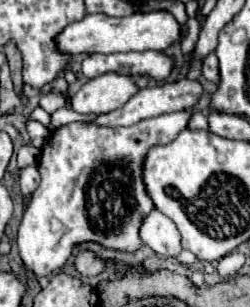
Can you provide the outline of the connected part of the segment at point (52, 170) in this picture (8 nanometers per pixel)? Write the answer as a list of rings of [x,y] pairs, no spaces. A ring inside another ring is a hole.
[[[179,111],[143,119],[131,127],[69,123],[55,129],[41,149],[37,165],[41,183],[19,225],[17,247],[27,269],[45,277],[61,269],[77,245],[89,241],[123,253],[141,249],[139,225],[155,209],[143,185],[143,157],[147,149],[175,141],[189,119],[189,111]]]

